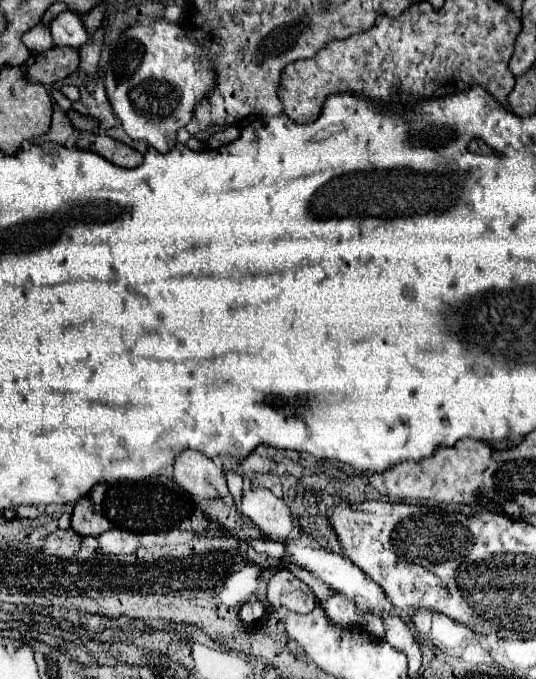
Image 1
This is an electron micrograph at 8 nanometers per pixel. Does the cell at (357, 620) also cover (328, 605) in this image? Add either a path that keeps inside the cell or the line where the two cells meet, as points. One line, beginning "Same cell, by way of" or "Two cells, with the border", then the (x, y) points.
Same cell, by way of (351, 616), (345, 615)

